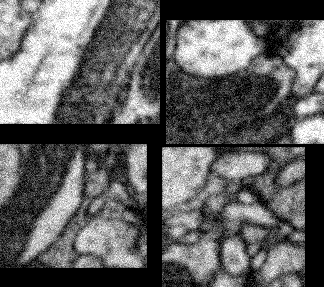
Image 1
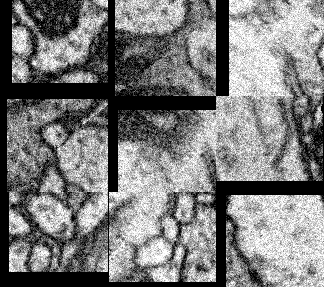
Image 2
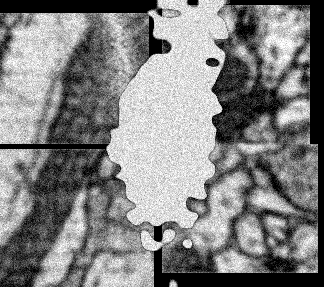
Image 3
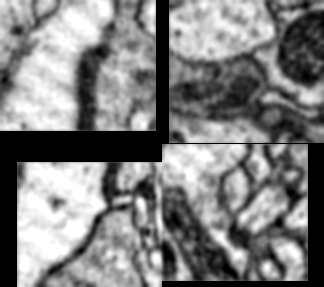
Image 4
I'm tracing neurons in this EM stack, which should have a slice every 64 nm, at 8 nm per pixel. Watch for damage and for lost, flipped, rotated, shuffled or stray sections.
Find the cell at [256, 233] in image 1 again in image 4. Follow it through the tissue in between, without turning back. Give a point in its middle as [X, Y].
[268, 267]

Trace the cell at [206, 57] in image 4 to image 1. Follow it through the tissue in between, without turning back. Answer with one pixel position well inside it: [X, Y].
[207, 50]

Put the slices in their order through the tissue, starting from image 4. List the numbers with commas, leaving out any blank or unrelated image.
4, 2, 3, 1

